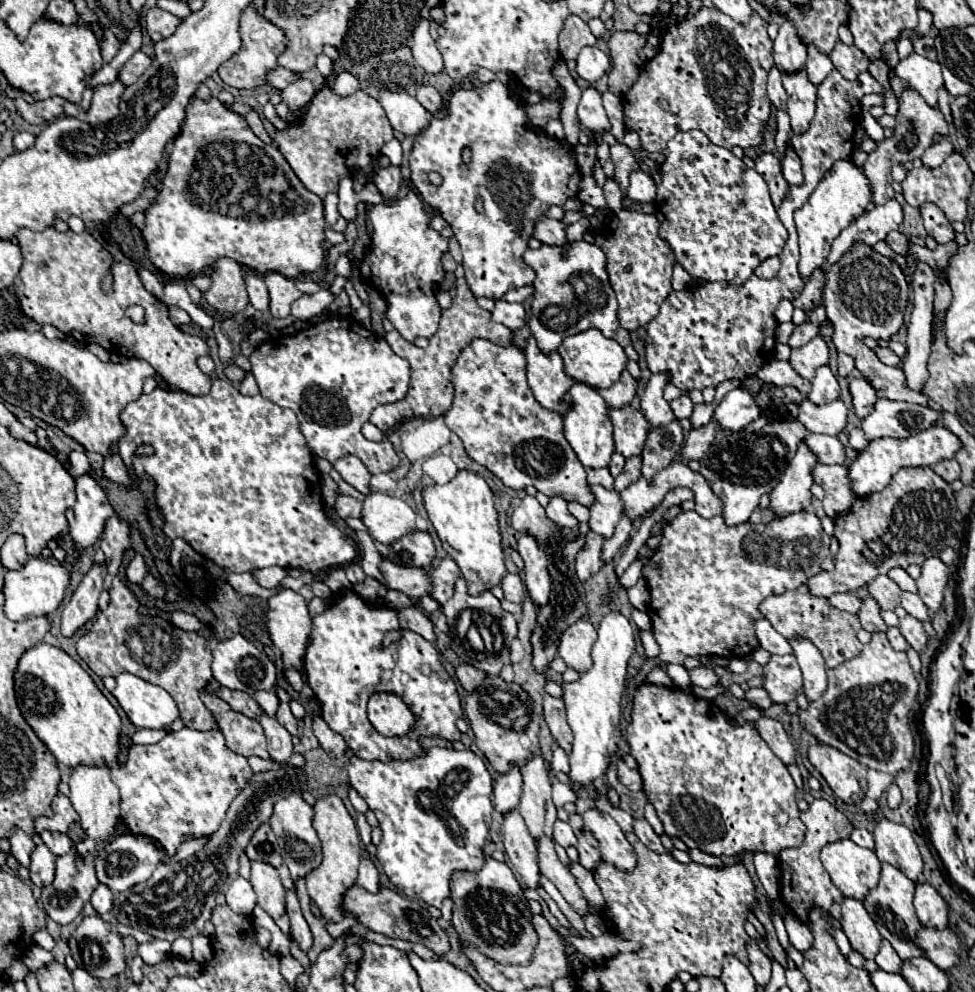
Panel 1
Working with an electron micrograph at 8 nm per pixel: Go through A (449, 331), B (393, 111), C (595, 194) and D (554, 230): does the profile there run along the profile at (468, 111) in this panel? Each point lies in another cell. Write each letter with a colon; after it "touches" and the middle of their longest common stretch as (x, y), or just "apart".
A: touches (469, 287)
B: touches (425, 126)
C: touches (579, 185)
D: touches (534, 224)

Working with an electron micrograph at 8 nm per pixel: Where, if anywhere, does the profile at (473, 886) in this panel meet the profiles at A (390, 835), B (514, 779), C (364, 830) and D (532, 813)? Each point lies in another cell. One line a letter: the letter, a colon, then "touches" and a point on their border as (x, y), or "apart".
A: touches (464, 871)
B: apart
C: apart
D: apart

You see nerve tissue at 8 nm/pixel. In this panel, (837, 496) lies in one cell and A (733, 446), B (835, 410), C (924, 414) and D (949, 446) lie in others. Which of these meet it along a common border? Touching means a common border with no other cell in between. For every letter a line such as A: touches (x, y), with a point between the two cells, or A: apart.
A: apart
B: apart
C: apart
D: touches (849, 482)

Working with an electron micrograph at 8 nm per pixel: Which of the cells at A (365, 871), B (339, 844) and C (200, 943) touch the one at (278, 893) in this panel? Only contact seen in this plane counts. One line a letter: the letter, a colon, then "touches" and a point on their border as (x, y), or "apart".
A: apart
B: apart
C: apart

